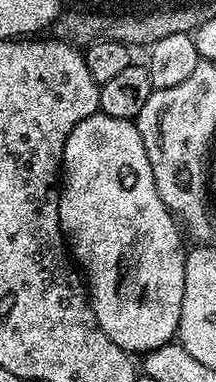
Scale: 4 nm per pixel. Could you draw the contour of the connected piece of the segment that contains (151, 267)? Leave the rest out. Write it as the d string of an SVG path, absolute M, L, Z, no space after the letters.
M101 111L78 122L74 126L74 130L70 130L70 138L66 138L62 172L60 228L64 231L64 239L79 271L86 277L86 287L90 293L92 309L98 318L98 326L102 326L102 330L108 335L110 342L114 342L129 354L143 354L154 351L163 344L173 343L180 331L180 319L182 318L182 290L186 286L186 270L184 269L186 247L184 248L184 240L180 237L181 225L178 223L177 217L169 212L158 194L154 182L154 170L150 170L150 158L146 158L146 146L142 146L142 138L138 134L135 123L107 116L105 112Z

